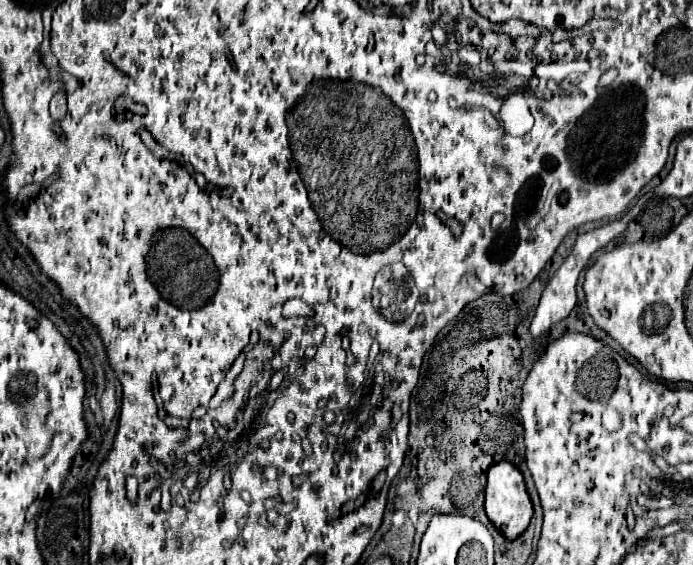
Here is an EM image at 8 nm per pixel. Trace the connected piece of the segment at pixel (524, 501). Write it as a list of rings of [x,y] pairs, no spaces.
[[[500,462],[500,464],[494,464],[490,470],[488,470],[488,484],[486,484],[486,516],[490,518],[490,522],[498,528],[498,532],[502,532],[504,538],[508,540],[514,540],[518,538],[530,524],[530,518],[532,518],[532,502],[530,502],[530,496],[526,492],[526,486],[524,486],[524,480],[522,480],[522,474],[520,470],[510,464],[510,462]]]

